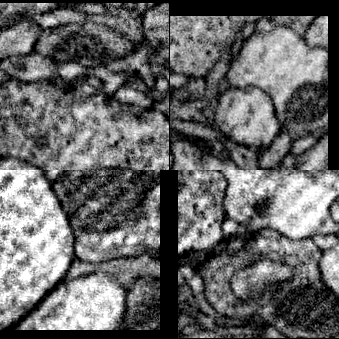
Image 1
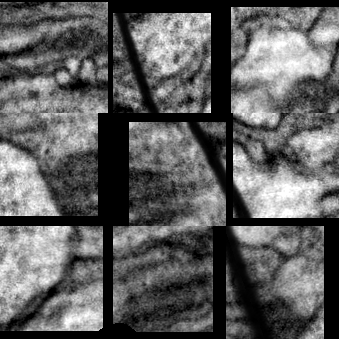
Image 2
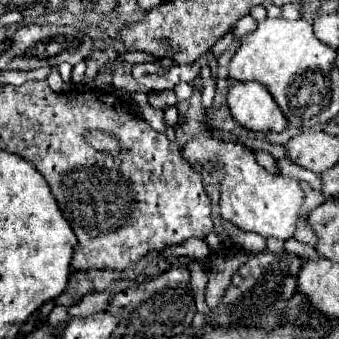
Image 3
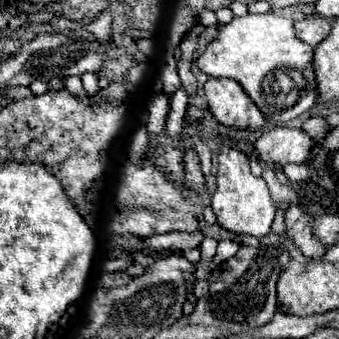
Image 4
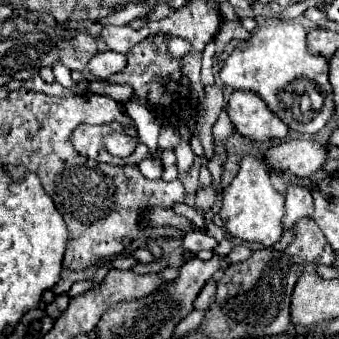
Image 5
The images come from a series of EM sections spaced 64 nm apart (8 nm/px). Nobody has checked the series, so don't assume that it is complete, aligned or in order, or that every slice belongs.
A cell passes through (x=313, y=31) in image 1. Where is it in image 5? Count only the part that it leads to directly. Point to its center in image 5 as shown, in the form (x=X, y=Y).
(x=321, y=42)

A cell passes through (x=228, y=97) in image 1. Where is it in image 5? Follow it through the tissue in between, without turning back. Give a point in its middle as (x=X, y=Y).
(x=248, y=112)

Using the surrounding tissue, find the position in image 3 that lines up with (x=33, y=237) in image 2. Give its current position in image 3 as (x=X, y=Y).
(x=40, y=248)

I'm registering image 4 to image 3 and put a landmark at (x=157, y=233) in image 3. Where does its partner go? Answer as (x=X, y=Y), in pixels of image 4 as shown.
(x=129, y=223)

